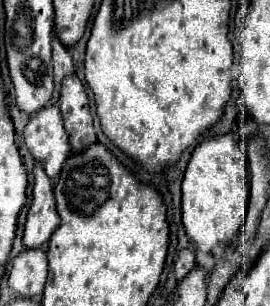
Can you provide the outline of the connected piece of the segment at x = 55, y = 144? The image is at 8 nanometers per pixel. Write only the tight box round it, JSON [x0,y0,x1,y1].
[25,106,71,178]

